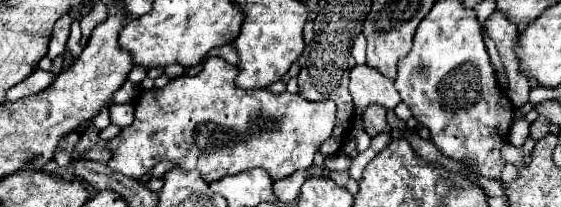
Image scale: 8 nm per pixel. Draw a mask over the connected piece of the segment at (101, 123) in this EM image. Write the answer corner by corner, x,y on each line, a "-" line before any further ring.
104,106
99,114
91,120
91,124
93,124
93,126
95,126
99,131
106,128
110,123
109,106

